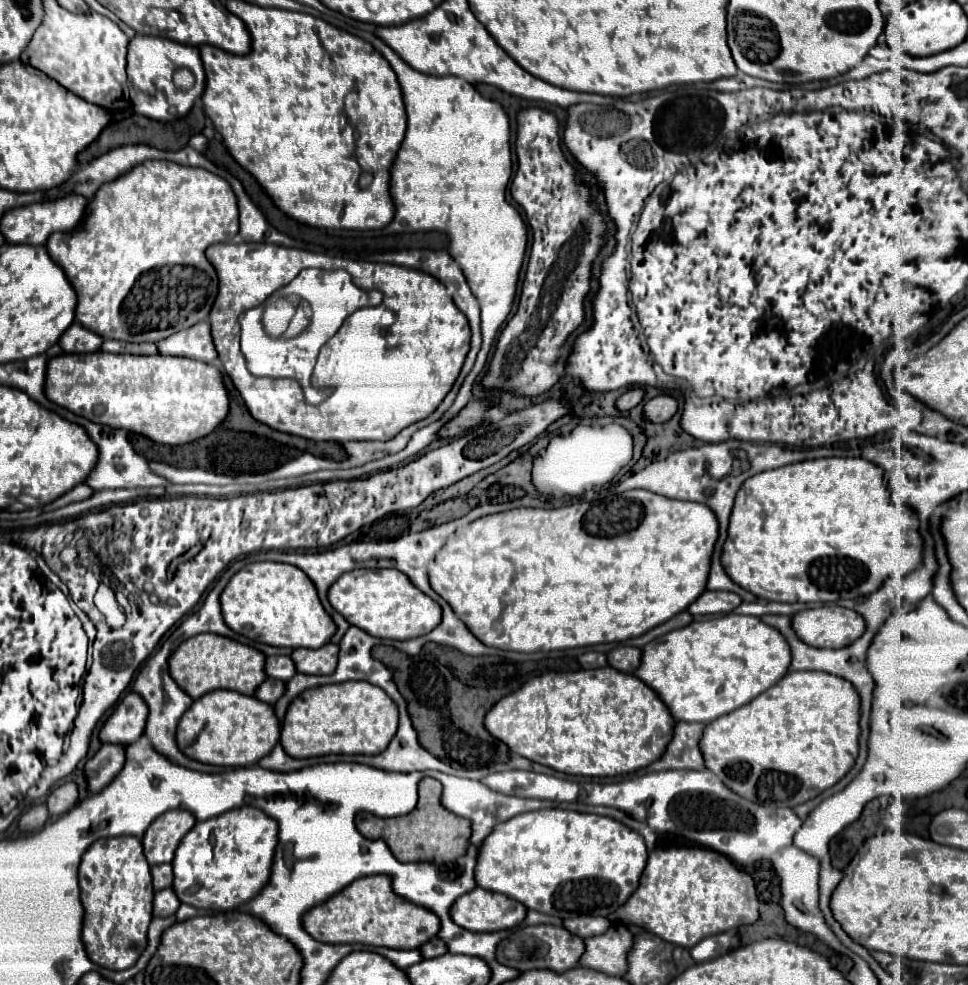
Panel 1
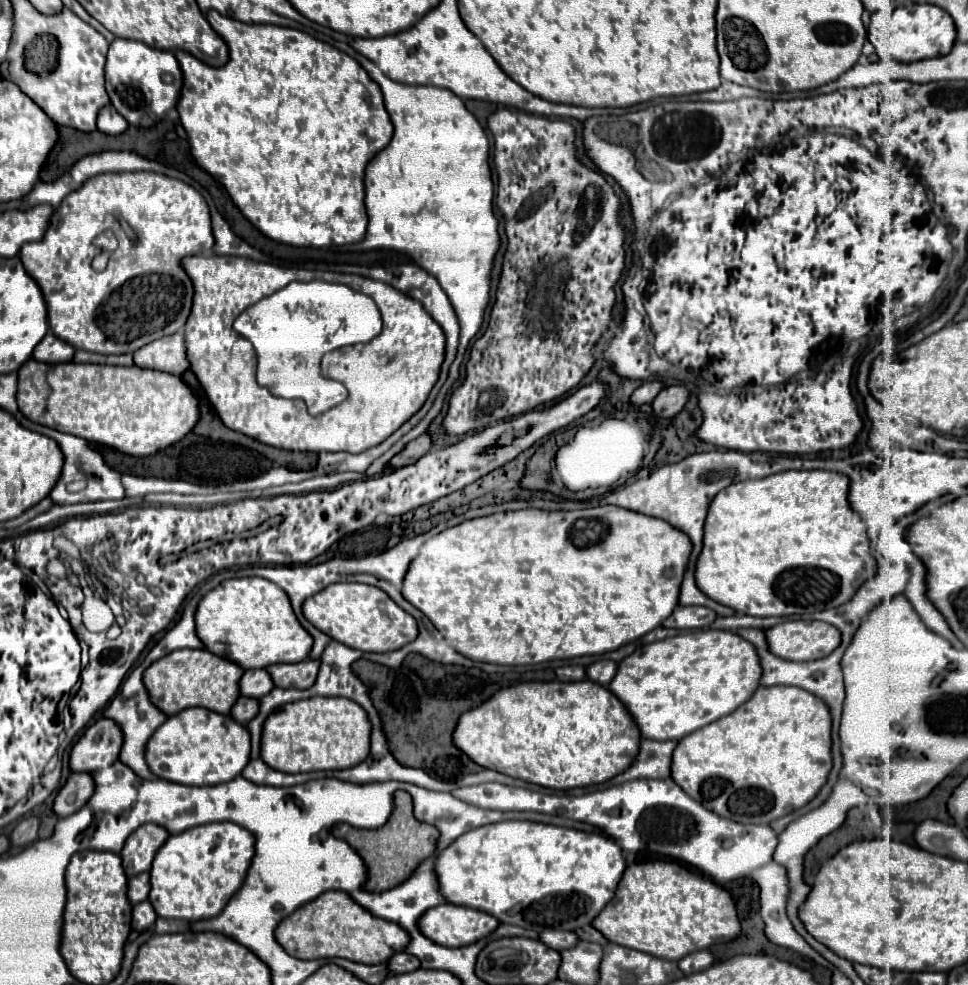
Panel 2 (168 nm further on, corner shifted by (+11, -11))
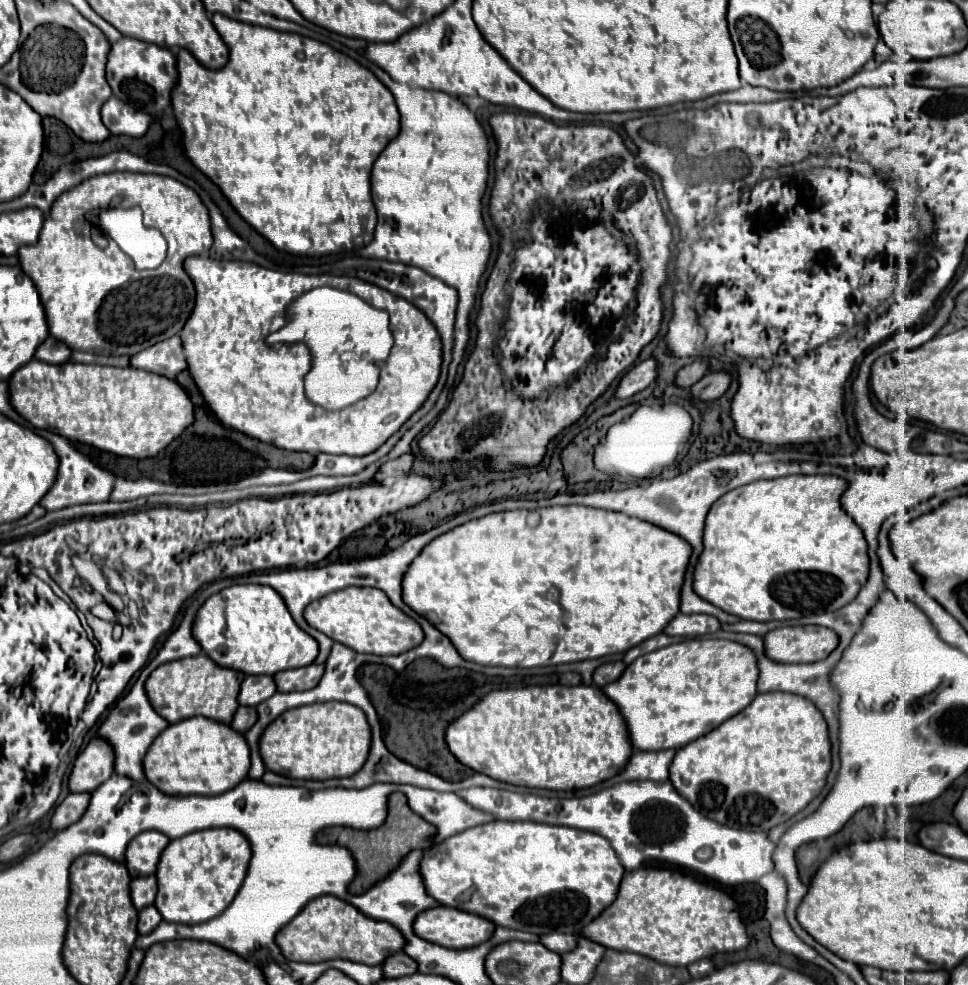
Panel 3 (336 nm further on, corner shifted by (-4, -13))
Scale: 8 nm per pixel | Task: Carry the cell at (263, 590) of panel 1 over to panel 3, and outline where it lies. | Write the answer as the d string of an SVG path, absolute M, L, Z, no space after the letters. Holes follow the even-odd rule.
M236 584L210 596L198 610L192 632L206 656L244 674L276 674L302 668L318 656L318 642L292 620L284 598L274 588L258 584Z

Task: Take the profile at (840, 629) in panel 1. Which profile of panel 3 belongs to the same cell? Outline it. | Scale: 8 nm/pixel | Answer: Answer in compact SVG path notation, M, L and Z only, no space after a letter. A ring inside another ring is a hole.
M784 626L764 636L766 656L776 662L816 662L830 656L838 646L838 634L824 626Z

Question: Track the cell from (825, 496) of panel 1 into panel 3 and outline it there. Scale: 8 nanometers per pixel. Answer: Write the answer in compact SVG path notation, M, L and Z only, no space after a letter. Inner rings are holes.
M818 474L818 476L786 476L786 478L774 478L774 480L758 480L748 486L740 486L728 494L724 494L716 504L712 504L704 528L704 552L698 558L696 570L694 570L694 590L700 598L708 600L710 604L722 608L728 614L740 616L744 620L758 620L758 622L768 622L768 620L796 620L802 616L810 614L820 614L820 612L836 612L850 604L860 588L866 584L868 574L870 574L870 558L868 558L868 542L864 540L864 534L860 526L846 514L842 508L842 494L848 490L848 482L844 482L838 476L830 474Z

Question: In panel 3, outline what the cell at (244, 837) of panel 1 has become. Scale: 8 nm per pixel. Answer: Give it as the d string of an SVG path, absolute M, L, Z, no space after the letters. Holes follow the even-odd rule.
M210 828L172 840L158 862L158 896L154 906L168 922L200 924L220 916L238 894L248 866L250 842L232 828Z

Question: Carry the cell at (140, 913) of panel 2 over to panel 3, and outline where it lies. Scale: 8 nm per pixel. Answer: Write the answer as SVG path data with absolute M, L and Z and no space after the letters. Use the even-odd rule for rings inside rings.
M146 906L144 910L140 910L138 934L148 934L148 932L152 932L160 922L162 922L160 912L158 912L154 906Z

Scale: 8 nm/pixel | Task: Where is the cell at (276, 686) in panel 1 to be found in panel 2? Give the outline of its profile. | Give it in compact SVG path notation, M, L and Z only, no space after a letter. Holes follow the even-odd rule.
M237 698L235 706L231 708L231 716L239 724L247 724L257 714L257 700L255 698Z

